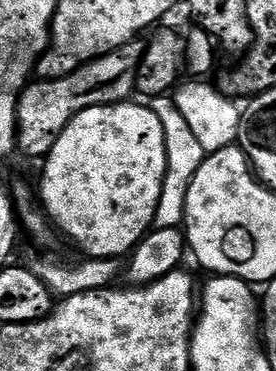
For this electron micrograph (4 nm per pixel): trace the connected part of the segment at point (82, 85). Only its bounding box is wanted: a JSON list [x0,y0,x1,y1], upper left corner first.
[17,42,145,160]

